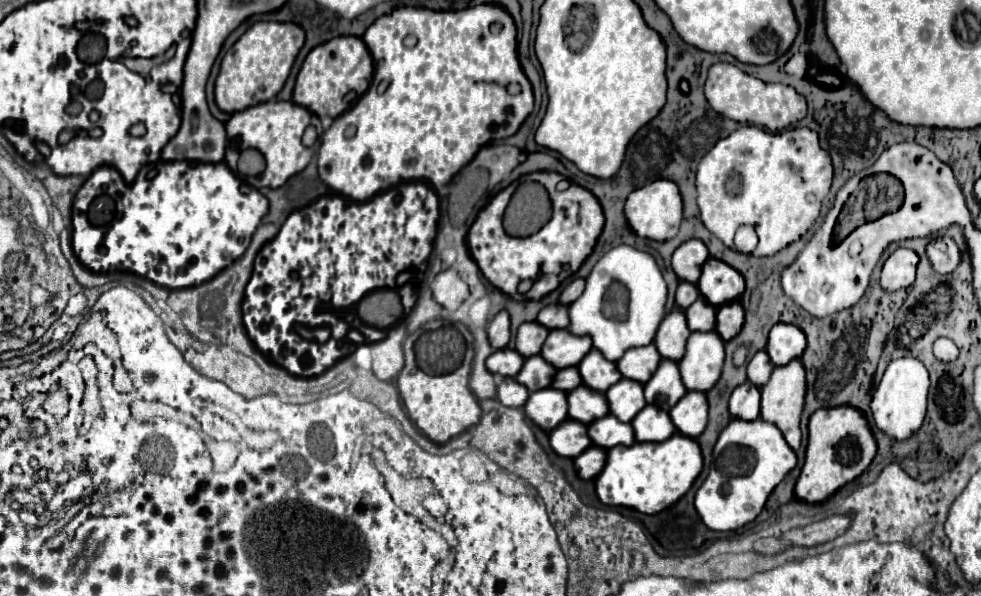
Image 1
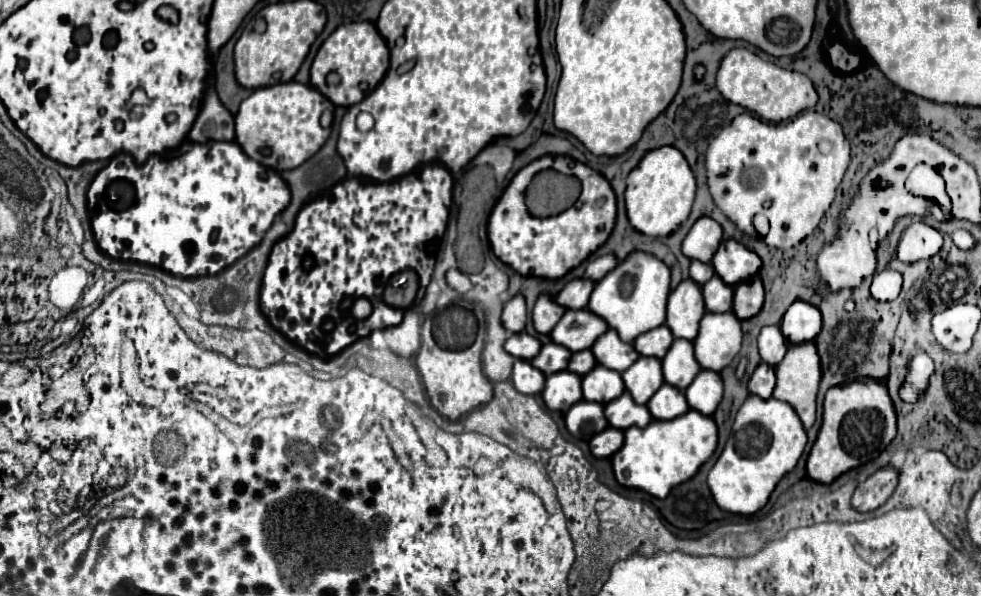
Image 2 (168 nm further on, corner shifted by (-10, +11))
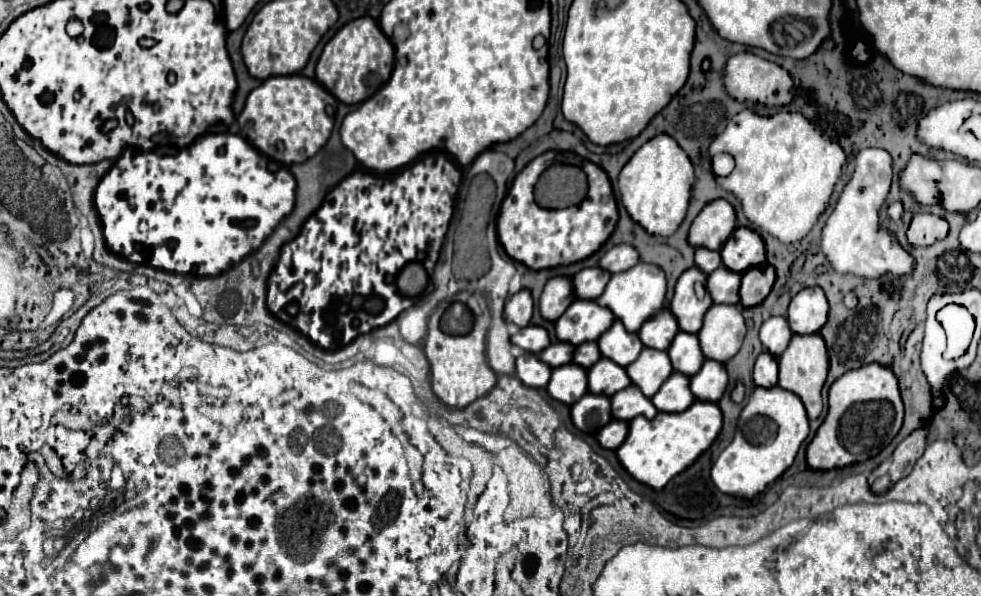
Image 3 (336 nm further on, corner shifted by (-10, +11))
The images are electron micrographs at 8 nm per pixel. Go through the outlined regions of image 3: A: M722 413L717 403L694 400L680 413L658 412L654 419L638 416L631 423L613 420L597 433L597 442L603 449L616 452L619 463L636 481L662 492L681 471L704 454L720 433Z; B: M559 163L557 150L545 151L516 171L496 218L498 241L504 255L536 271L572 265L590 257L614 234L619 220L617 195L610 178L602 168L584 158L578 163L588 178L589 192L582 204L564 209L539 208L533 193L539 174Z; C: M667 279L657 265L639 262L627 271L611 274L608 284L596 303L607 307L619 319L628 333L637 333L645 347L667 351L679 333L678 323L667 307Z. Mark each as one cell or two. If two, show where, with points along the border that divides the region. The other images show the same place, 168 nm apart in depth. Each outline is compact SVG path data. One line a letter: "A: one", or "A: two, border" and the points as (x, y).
A: two, border (630, 423), (627, 433), (615, 449), (616, 451)
B: one
C: two, border (666, 306), (652, 316), (637, 332)

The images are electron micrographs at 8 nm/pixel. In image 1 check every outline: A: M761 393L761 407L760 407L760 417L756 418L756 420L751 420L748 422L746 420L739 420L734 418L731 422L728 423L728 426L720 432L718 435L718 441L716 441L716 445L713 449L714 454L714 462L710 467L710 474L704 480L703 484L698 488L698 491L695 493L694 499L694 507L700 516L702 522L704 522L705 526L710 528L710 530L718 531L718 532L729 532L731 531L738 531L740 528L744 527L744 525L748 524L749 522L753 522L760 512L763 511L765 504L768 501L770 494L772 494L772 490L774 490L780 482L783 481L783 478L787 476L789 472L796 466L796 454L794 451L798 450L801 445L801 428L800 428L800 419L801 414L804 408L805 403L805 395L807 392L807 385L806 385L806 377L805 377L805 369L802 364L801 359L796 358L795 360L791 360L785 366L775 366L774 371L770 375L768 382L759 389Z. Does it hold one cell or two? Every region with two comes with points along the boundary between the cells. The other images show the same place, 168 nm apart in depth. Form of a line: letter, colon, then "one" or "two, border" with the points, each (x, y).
A: two, border (758, 417), (771, 422), (779, 430), (787, 445), (793, 451)

